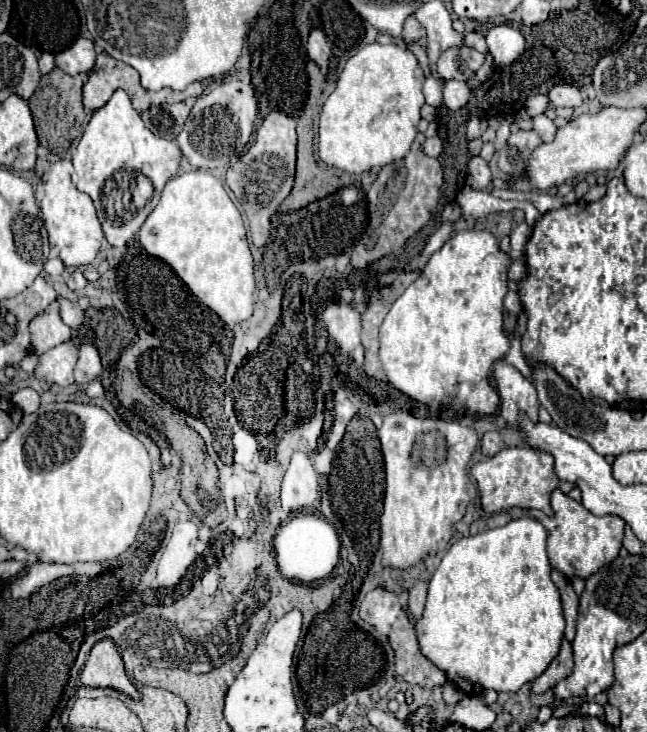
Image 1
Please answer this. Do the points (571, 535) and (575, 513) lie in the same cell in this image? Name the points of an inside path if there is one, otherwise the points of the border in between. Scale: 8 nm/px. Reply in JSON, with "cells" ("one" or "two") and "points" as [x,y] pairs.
{"cells":"one","points":[[572,524]]}

